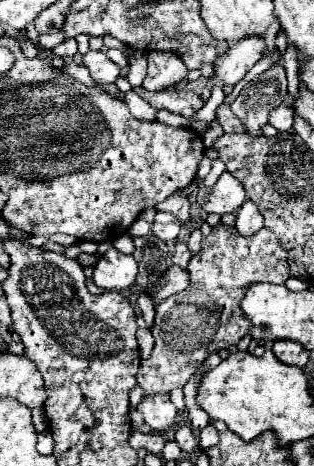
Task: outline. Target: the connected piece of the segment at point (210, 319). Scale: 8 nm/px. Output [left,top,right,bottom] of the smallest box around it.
[137,225,289,395]

